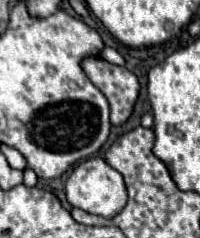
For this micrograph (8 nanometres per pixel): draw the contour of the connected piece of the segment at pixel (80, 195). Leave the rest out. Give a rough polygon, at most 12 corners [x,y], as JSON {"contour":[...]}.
{"contour":[[102,156],[84,160],[66,182],[66,198],[112,218],[124,208],[122,174]]}

